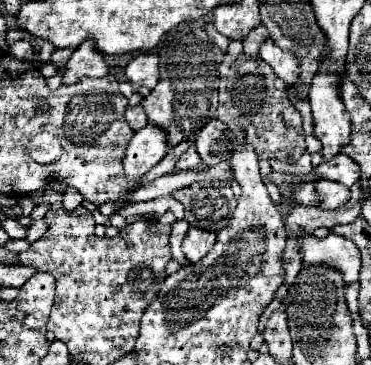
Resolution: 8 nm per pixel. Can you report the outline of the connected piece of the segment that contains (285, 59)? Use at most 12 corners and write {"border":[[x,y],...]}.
{"border":[[265,41],[259,57],[273,73],[295,85],[301,69],[293,53]]}

